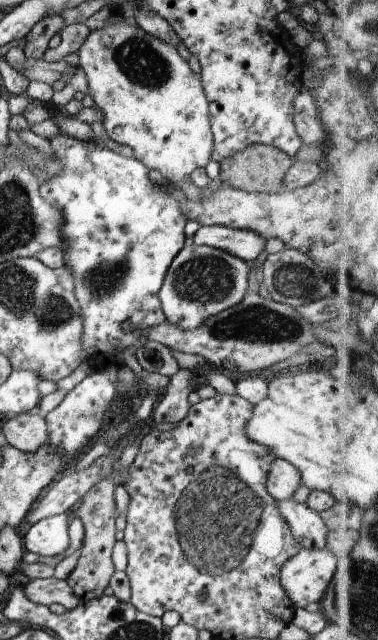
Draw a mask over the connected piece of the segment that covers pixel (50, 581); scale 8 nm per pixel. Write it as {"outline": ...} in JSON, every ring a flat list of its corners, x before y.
{"outline":[[53,575,50,578,29,579,23,588,26,597,37,604,49,606,60,603,67,610,71,610,80,603,68,582]]}

